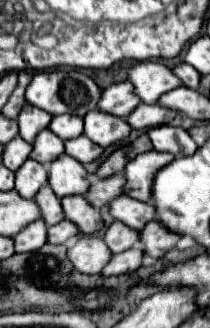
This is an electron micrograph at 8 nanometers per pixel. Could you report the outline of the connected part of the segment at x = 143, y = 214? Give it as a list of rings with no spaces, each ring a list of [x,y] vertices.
[[[120,195],[110,203],[110,215],[132,229],[140,229],[144,227],[144,223],[156,217],[156,207],[152,203],[142,203],[138,199]]]

